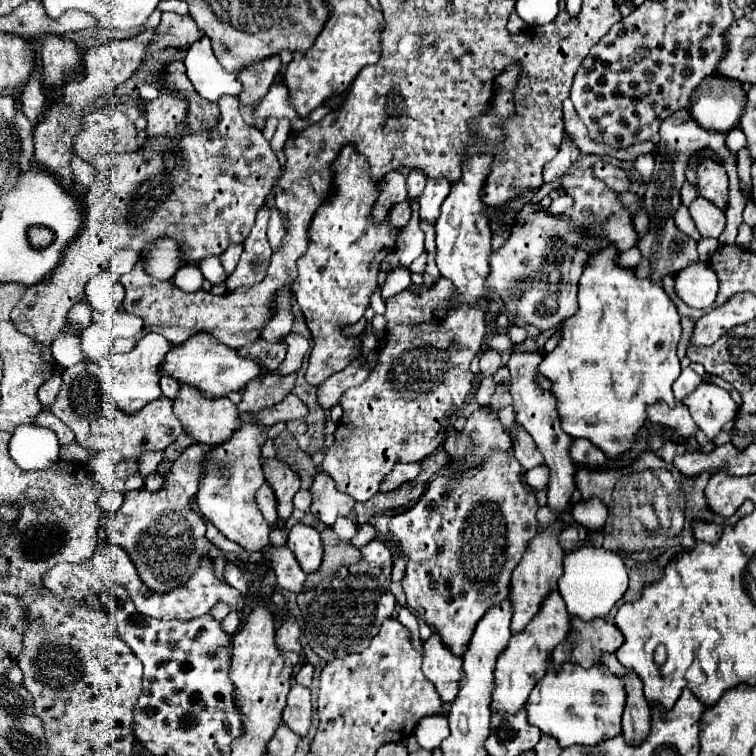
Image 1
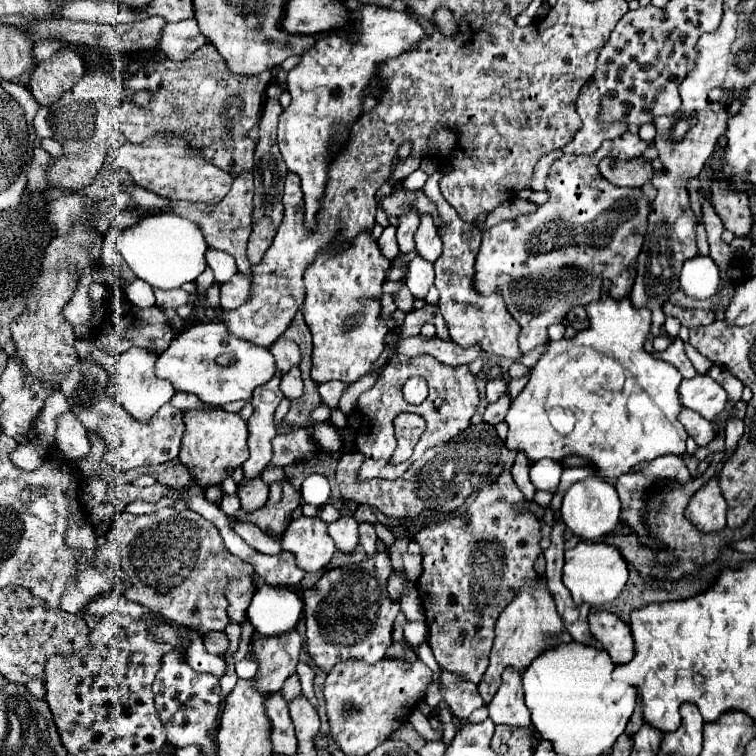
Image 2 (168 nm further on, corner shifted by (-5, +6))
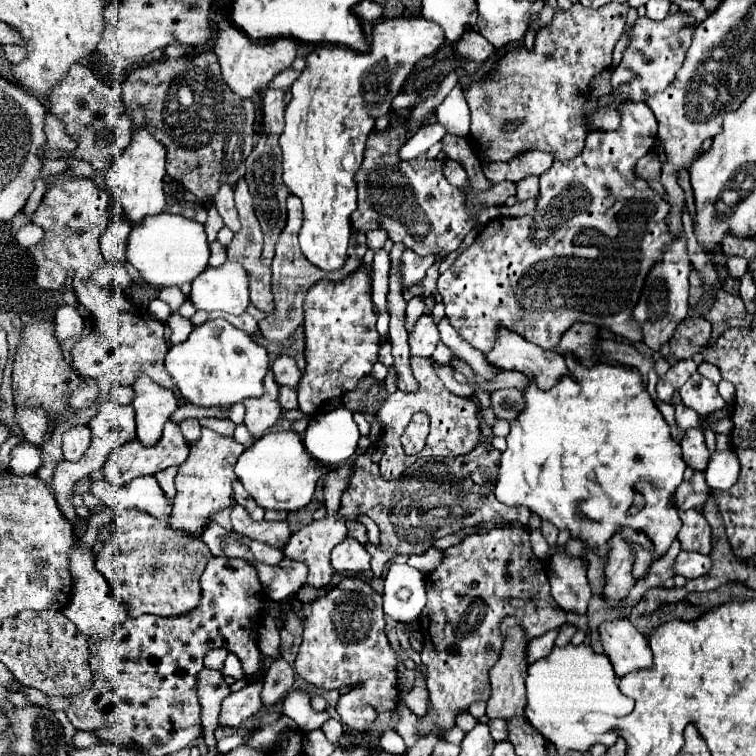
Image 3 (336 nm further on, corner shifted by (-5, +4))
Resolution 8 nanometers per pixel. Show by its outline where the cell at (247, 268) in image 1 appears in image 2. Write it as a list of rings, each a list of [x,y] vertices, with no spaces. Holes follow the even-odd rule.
[[[234,275],[228,283],[220,289],[220,307],[222,311],[232,311],[244,305],[250,299],[250,281],[246,275]]]

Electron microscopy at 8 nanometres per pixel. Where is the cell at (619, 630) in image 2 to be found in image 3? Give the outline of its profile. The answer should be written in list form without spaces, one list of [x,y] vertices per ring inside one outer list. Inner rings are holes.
[[[628,619],[604,621],[600,625],[600,641],[618,677],[624,677],[636,669],[652,667],[648,639],[638,633],[638,629],[634,629]]]

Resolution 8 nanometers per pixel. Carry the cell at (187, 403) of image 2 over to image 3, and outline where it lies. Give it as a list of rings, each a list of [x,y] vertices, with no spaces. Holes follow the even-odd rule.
[[[184,419],[178,425],[180,425],[180,431],[184,433],[186,443],[198,441],[198,437],[200,437],[200,421],[198,419]]]

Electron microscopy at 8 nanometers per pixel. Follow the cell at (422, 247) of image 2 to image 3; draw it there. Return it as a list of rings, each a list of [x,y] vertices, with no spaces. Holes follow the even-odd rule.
[[[406,249],[406,253],[402,255],[402,289],[412,287],[416,283],[420,283],[426,277],[426,271],[436,263],[434,257],[418,257],[418,253],[414,253],[412,249]]]

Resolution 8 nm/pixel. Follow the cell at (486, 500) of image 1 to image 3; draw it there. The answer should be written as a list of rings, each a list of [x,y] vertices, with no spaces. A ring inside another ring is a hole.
[[[516,525],[474,533],[442,553],[440,565],[426,579],[428,603],[418,619],[424,633],[422,665],[432,701],[432,711],[424,715],[420,725],[422,735],[434,731],[436,725],[444,733],[454,727],[454,717],[468,709],[470,703],[490,697],[488,671],[500,655],[500,621],[506,615],[518,617],[530,639],[558,629],[566,621],[550,595],[548,575],[532,553],[526,527]]]

